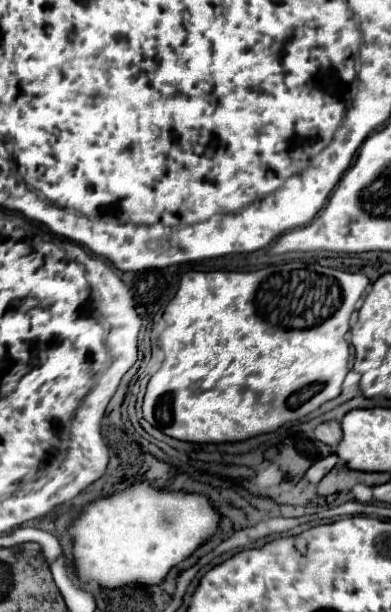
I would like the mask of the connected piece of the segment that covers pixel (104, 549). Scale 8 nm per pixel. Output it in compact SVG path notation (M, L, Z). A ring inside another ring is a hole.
M148 482L132 484L124 492L112 494L110 498L102 498L84 506L84 512L78 516L70 530L74 540L74 566L82 580L92 578L104 588L118 588L124 584L160 584L172 566L188 558L208 536L214 534L218 522L220 514L216 514L208 498L200 494L168 492L152 488Z

